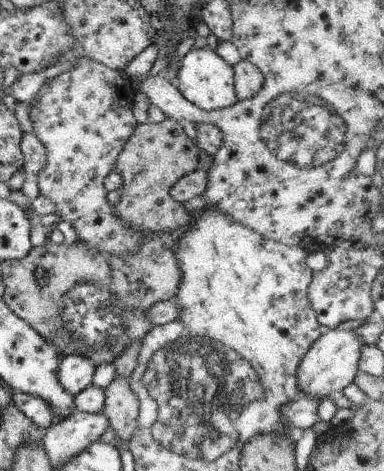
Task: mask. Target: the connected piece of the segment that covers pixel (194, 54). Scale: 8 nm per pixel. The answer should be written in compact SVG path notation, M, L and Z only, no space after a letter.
M207 47L190 50L181 60L174 85L180 95L202 111L211 112L237 103L233 88L233 68Z

